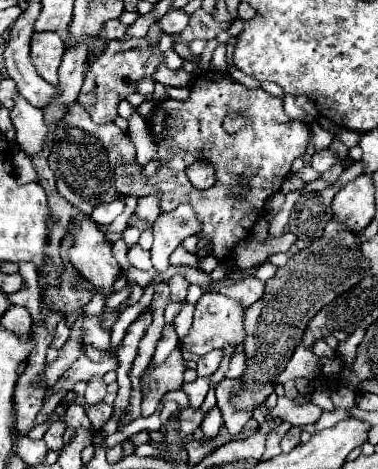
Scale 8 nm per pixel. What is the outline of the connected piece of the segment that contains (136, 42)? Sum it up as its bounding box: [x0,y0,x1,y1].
[79,19,165,125]

